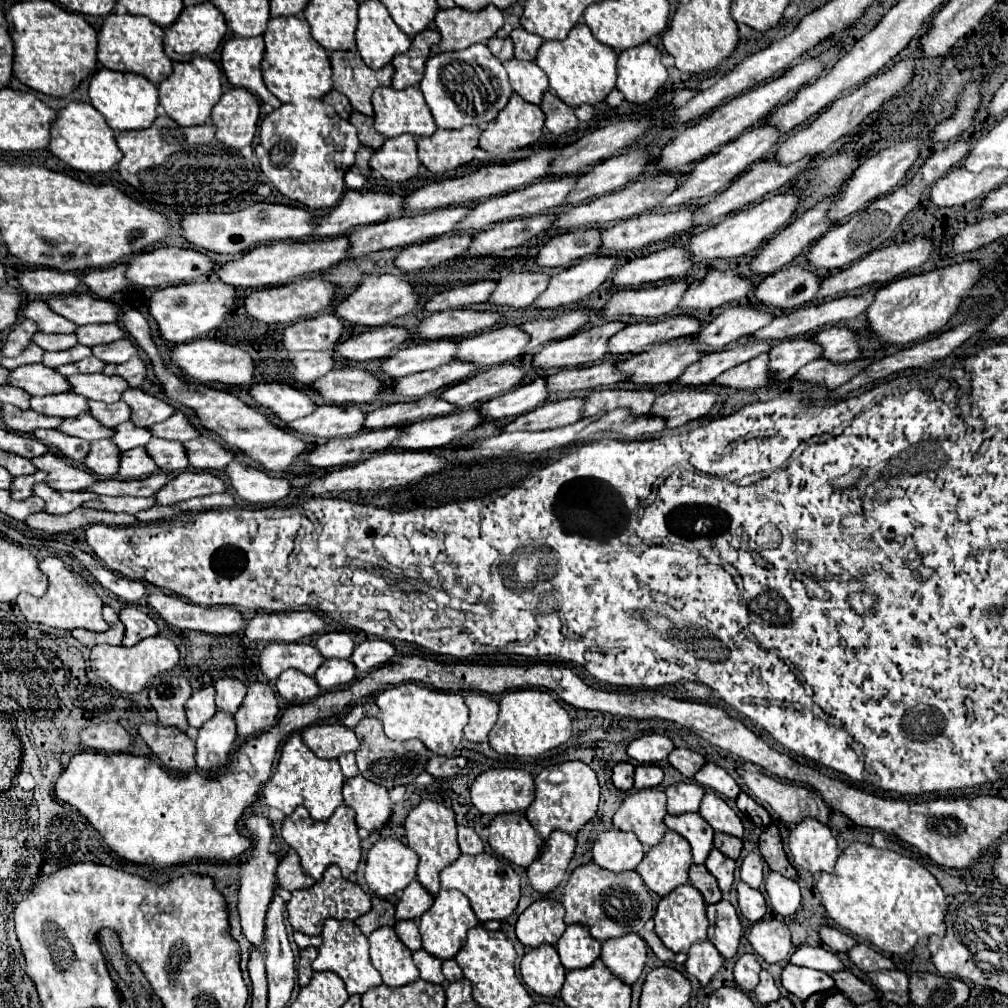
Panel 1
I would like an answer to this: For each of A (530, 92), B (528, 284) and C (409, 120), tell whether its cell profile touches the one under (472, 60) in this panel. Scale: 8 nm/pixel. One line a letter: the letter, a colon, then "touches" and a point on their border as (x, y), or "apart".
A: touches (507, 77)
B: apart
C: touches (428, 107)

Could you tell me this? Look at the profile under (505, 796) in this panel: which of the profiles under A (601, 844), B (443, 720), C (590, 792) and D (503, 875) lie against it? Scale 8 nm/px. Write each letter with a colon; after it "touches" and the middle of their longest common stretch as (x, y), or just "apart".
A: apart
B: apart
C: touches (534, 794)
D: apart

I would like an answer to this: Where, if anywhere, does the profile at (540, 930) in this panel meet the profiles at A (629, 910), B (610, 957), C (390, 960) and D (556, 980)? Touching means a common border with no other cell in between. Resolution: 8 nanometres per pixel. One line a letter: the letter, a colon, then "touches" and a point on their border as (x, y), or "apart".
A: touches (564, 913)
B: apart
C: apart
D: touches (541, 945)

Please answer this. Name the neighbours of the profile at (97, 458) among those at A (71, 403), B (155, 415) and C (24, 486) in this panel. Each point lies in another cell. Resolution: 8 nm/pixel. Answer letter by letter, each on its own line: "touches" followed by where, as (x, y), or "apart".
A: apart
B: apart
C: apart

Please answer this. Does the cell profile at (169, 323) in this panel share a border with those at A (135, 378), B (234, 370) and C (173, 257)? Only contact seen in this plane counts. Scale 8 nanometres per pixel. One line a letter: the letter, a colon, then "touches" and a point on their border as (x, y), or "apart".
A: apart
B: touches (190, 340)
C: touches (182, 282)

